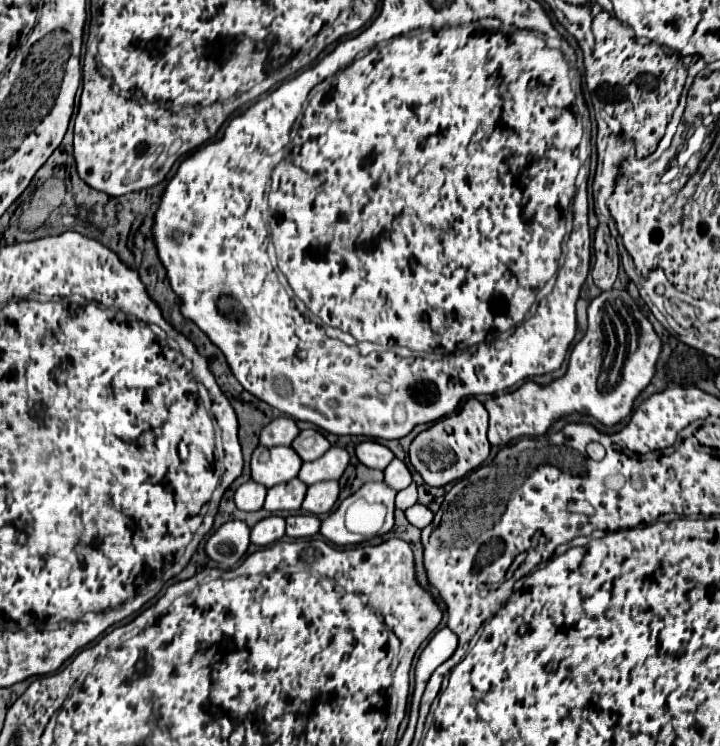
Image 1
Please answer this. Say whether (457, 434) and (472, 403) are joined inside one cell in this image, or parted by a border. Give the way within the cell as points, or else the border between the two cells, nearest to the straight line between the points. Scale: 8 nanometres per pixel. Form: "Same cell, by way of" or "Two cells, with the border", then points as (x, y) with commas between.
Same cell, by way of (465, 419)

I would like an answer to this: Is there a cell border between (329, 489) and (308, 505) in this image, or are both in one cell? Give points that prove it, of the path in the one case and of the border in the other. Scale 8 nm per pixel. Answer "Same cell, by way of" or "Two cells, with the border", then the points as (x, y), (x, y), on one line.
Same cell, by way of (317, 494)

